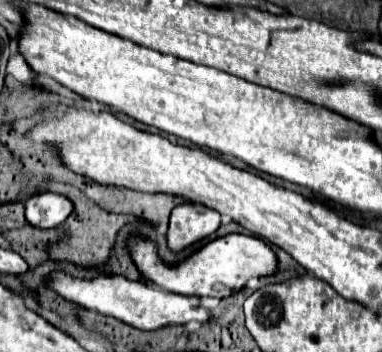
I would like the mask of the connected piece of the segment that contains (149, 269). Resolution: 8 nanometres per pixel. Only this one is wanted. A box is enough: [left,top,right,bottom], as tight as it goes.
[127,234,277,298]

